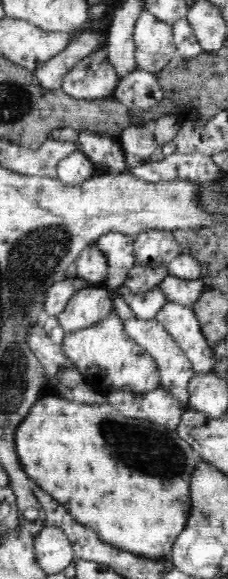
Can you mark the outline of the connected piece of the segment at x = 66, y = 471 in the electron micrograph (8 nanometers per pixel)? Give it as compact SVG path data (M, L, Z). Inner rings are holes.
M43 393L42 397L38 399L34 407L29 411L28 418L20 424L16 434L16 443L17 450L21 452L21 462L25 464L24 468L27 470L26 473L31 476L31 480L35 480L35 483L39 484L43 490L47 490L57 502L60 502L67 509L67 512L78 523L84 524L95 531L101 542L145 559L153 559L155 561L172 560L174 544L188 527L189 518L191 518L193 512L192 478L202 462L202 456L187 440L176 433L176 429L167 428L143 419L127 418L107 402L92 405L88 403L80 404L76 401L69 401L62 396Z

